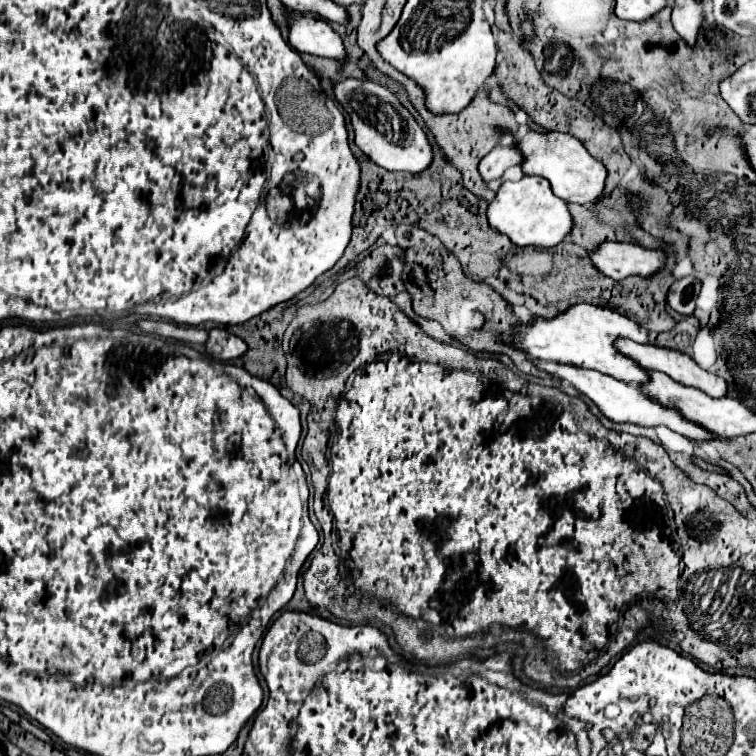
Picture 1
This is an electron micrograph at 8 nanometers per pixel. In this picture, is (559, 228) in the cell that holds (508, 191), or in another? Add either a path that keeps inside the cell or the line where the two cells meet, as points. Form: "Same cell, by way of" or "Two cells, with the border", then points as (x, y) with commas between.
Same cell, by way of (520, 212)

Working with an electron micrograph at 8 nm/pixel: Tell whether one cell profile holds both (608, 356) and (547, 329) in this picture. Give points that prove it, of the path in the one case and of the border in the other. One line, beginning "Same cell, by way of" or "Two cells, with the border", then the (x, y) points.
Same cell, by way of (578, 344)

